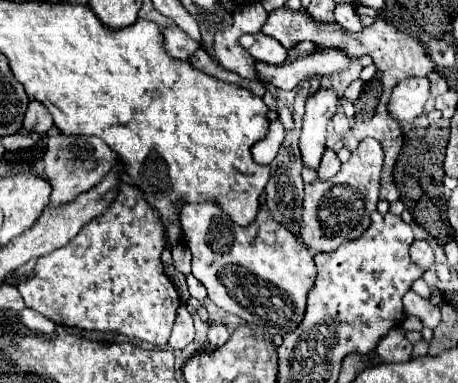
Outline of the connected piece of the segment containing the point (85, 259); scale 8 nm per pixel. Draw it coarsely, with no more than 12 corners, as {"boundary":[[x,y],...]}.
{"boundary":[[142,192],[38,258],[56,324],[168,344],[178,292]]}

